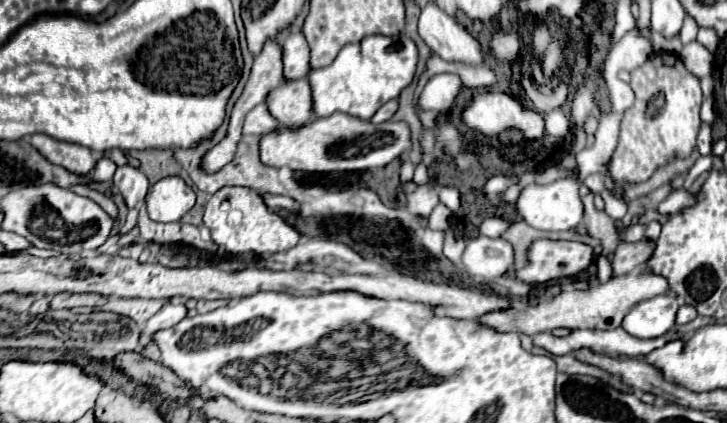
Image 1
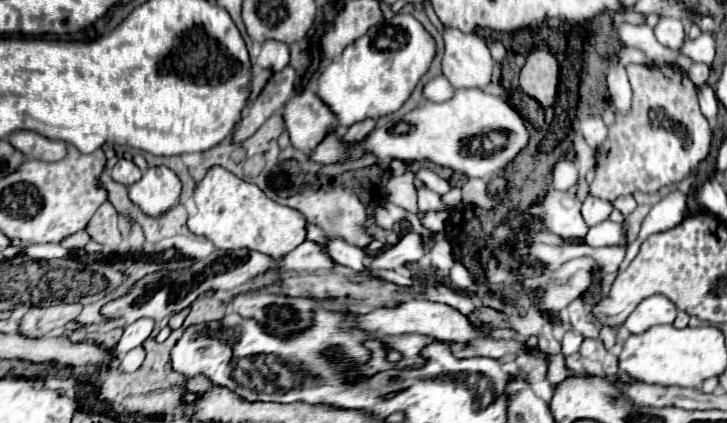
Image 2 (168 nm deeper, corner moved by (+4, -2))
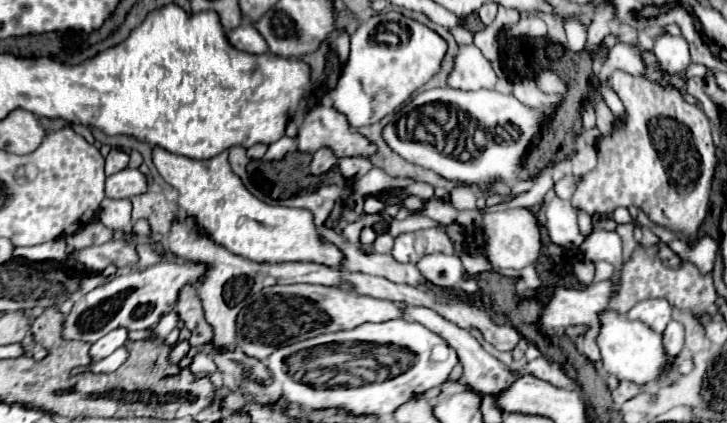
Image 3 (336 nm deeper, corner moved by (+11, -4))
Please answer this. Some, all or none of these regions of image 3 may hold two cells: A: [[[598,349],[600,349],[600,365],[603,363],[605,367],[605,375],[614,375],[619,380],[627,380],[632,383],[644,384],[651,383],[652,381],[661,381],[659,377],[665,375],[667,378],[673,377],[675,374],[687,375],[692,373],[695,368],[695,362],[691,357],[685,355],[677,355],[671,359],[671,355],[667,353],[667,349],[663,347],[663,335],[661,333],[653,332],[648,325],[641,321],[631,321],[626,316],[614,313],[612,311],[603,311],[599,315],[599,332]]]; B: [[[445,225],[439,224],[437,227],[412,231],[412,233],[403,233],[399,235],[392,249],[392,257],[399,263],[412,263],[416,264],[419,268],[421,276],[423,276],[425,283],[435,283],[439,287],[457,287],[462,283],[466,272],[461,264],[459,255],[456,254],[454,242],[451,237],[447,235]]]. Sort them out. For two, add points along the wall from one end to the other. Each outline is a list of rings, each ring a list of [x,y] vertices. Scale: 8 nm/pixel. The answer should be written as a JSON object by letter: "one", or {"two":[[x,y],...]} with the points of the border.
{"A":"one","B":{"two":[[455,254],[442,252],[428,253],[416,264]]}}

